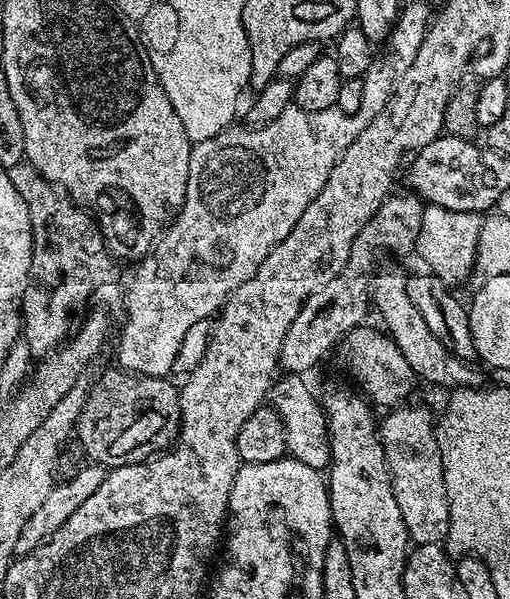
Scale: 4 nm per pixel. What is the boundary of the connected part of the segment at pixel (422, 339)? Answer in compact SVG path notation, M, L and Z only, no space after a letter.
M394 265L388 266L383 273L381 270L372 286L372 305L376 313L378 309L385 332L389 333L396 347L400 347L400 352L404 355L408 367L412 367L415 378L419 382L427 381L430 385L443 385L446 391L479 388L483 384L483 370L452 355L452 351L448 351L448 347L444 347L444 343L440 343L440 339L432 335L428 323L424 323L420 311L416 311L416 303L412 303L408 295L407 280L408 273Z

